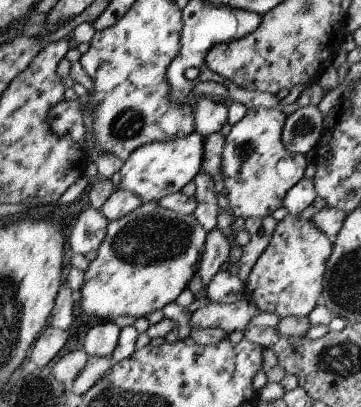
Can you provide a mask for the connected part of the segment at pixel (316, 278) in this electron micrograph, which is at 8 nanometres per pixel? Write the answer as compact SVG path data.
M289 213L282 220L277 221L269 246L264 249L252 267L244 288L244 297L254 303L260 312L275 313L280 318L308 316L312 309L321 302L325 267L332 250L333 243L316 224L312 223L312 220L302 219L300 214Z

